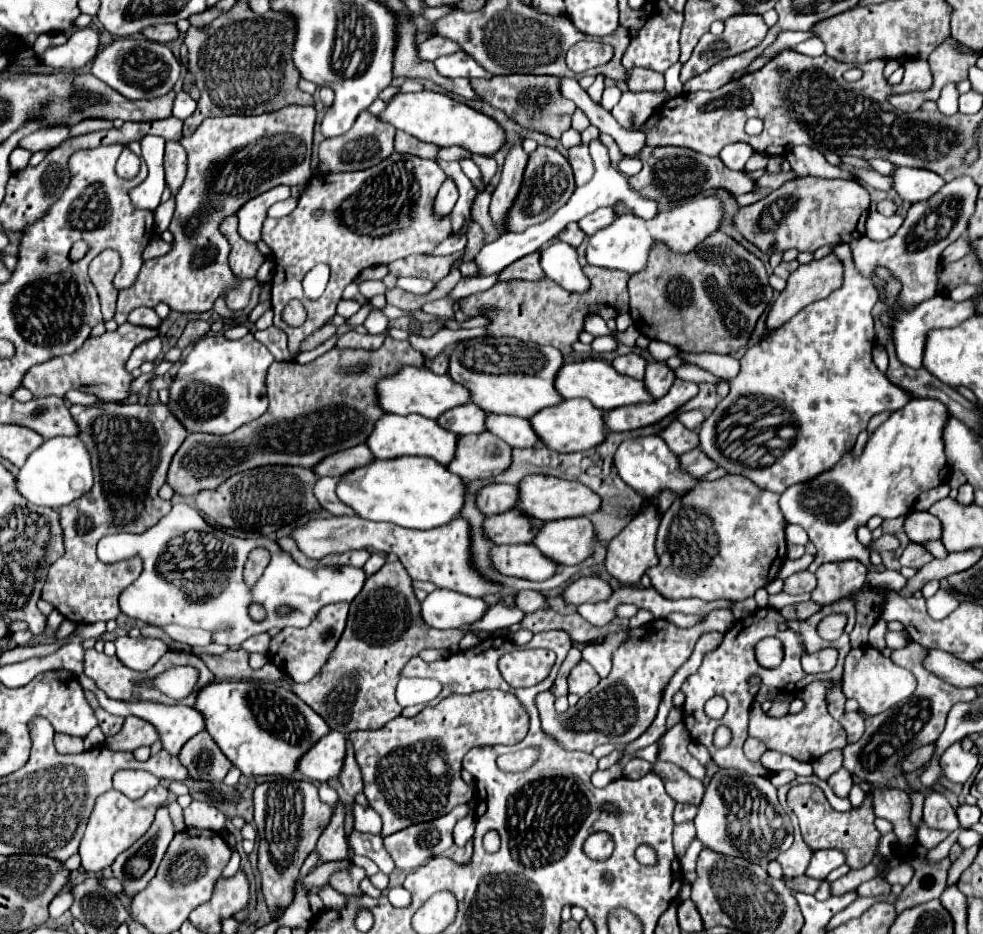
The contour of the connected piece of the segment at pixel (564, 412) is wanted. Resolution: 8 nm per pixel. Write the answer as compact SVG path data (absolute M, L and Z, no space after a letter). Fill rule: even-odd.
M567 399L563 403L557 403L555 407L545 407L543 411L539 411L539 415L531 417L529 421L535 435L539 435L539 443L559 453L585 451L599 445L605 439L603 411L593 407L587 399Z

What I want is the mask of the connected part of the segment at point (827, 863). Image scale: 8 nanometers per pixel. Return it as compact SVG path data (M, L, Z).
M831 849L831 851L815 851L813 857L811 857L811 863L805 871L807 877L811 879L825 879L833 869L841 867L845 863L845 855L837 849Z

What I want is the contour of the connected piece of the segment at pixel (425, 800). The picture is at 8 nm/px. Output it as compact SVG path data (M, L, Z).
M479 693L449 695L435 707L429 705L411 719L395 717L377 731L353 731L349 739L353 741L355 759L363 775L363 793L367 803L383 819L381 837L389 837L399 829L447 815L459 803L469 803L469 799L475 797L475 787L461 779L463 755L477 745L495 745L495 739L479 739Z

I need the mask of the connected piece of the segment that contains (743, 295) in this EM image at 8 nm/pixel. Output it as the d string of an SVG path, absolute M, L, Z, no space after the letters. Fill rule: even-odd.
M715 231L687 255L675 255L663 243L655 243L647 267L629 277L629 295L633 323L645 337L665 341L681 351L729 355L747 345L773 289L761 259L725 233Z

